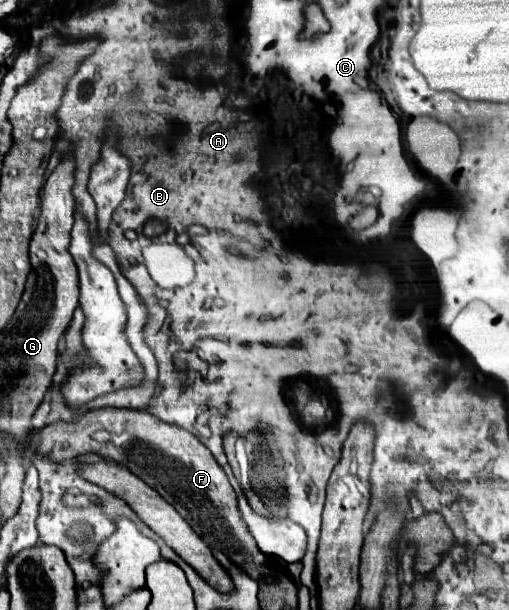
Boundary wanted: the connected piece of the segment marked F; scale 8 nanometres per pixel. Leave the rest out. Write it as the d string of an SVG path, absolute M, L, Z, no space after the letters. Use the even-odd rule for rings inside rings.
M116 407L92 409L82 413L74 423L56 421L34 433L40 437L36 455L52 457L52 461L76 459L80 455L96 453L104 459L126 465L134 475L146 481L170 505L176 507L184 521L200 535L200 539L212 549L216 559L226 569L236 567L258 583L272 583L278 577L278 567L274 565L272 557L262 553L250 535L248 525L238 511L236 491L232 489L226 473L196 435L180 429L178 425L164 423L146 411ZM100 431L106 431L110 439L98 441L96 433Z

